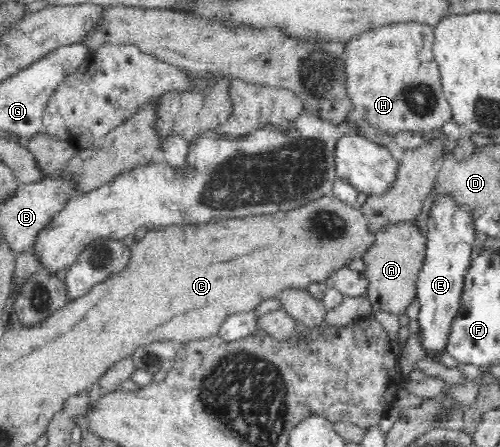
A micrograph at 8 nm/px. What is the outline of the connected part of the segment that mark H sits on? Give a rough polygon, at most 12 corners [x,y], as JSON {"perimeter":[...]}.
{"perimeter":[[391,23],[344,52],[353,110],[403,149],[453,118],[432,27]]}

